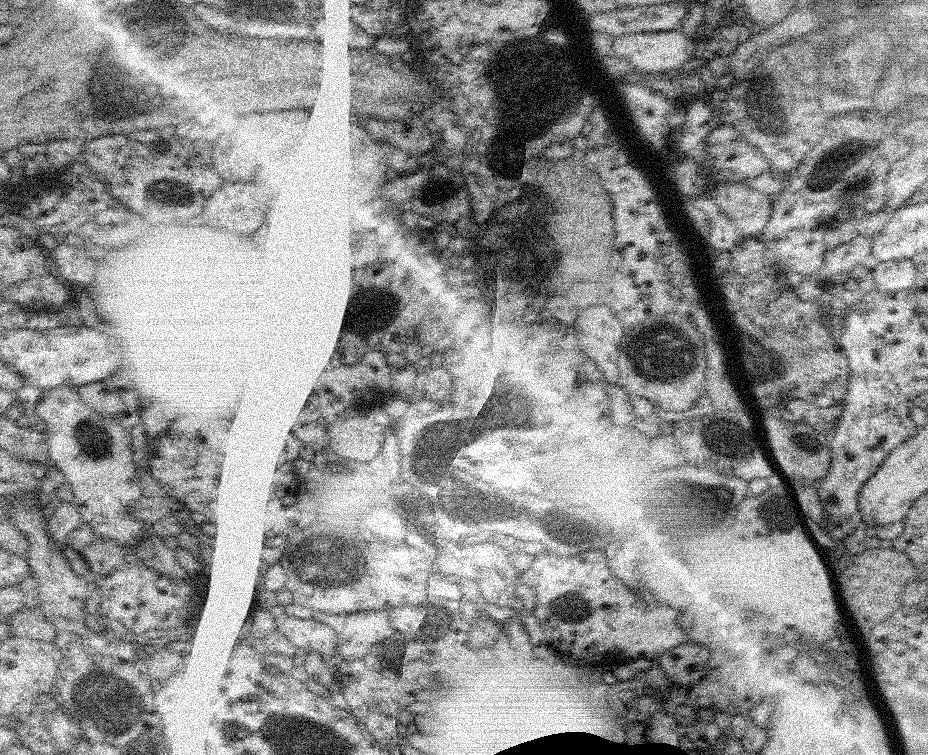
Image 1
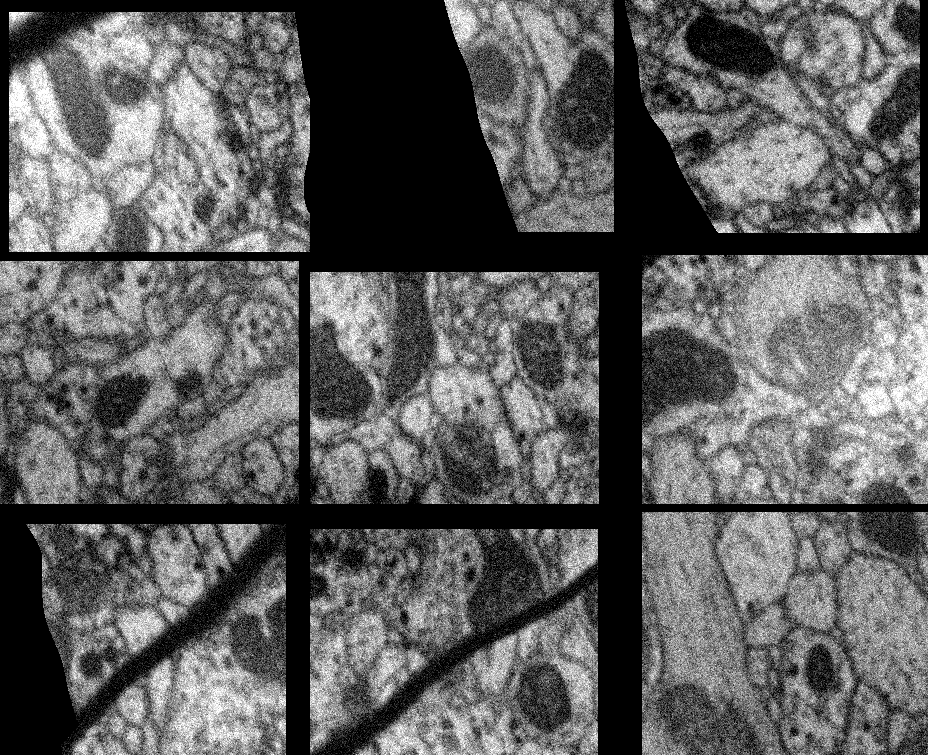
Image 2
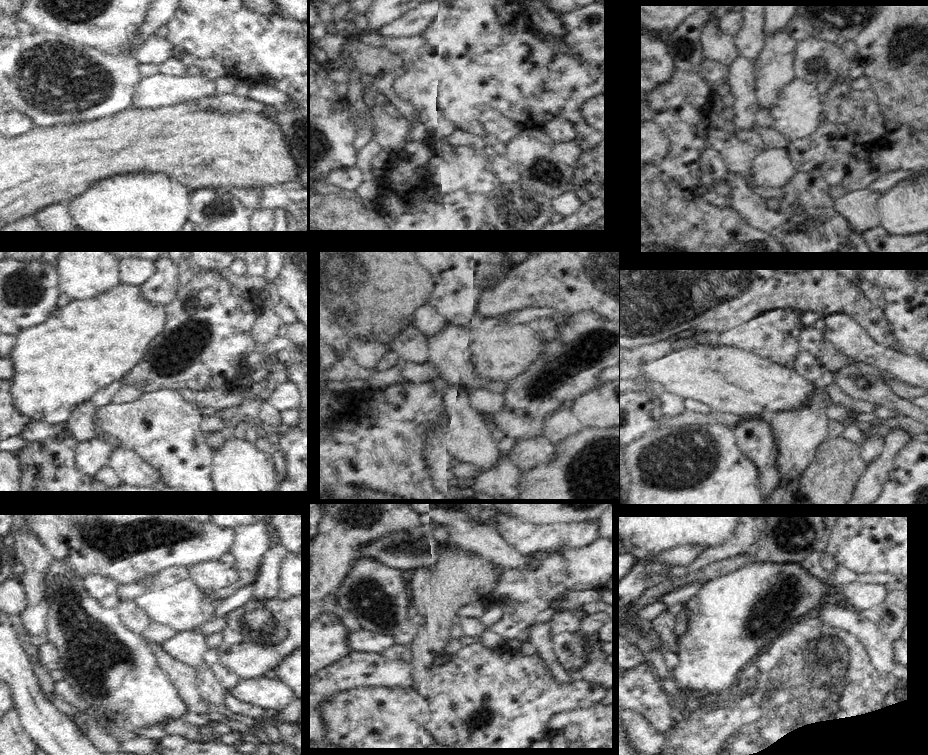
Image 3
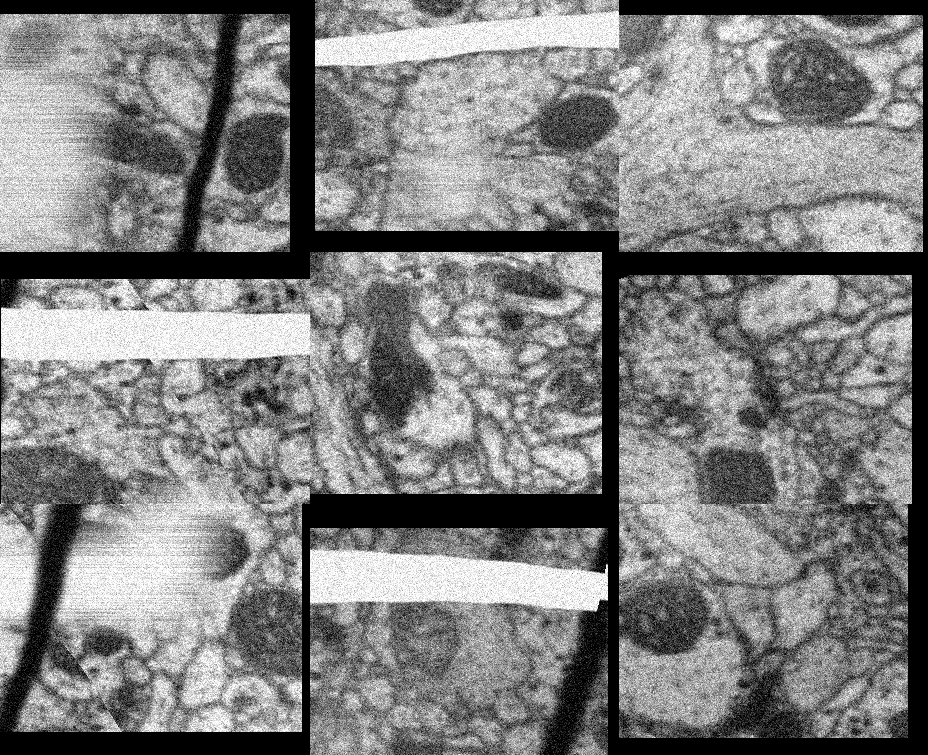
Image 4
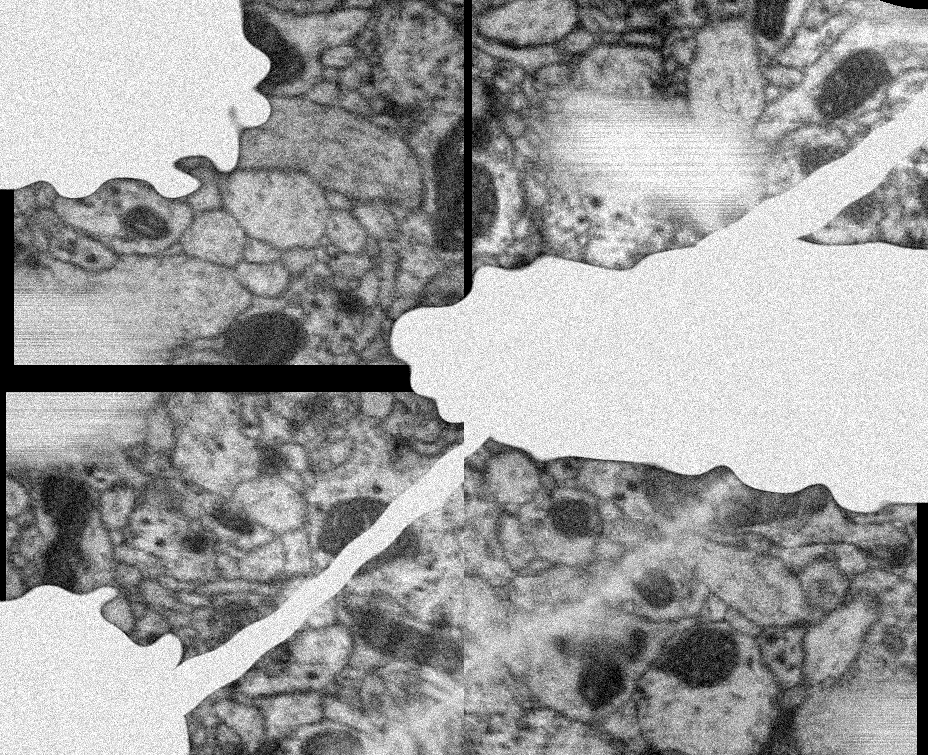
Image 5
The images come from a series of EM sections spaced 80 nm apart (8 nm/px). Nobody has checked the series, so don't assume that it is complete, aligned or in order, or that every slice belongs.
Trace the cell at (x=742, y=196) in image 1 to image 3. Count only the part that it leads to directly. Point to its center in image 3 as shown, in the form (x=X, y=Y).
(x=645, y=142)

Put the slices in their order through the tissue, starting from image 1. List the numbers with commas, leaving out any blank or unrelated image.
1, 2, 5, 4, 3

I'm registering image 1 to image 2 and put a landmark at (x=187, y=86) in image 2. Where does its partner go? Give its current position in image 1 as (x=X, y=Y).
(x=676, y=630)

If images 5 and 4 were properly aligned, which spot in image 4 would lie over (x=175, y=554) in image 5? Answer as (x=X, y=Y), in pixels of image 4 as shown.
(x=499, y=334)

